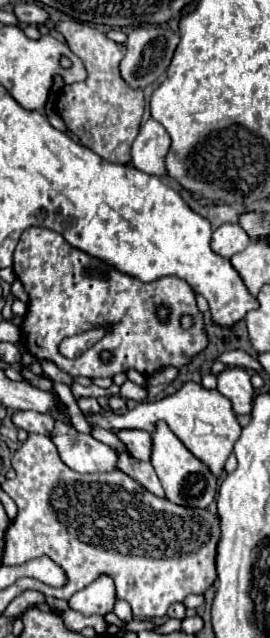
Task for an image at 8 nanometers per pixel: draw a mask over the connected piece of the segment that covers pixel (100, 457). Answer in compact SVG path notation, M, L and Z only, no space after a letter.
M57 421L53 431L53 443L57 445L61 459L79 473L97 473L97 471L115 471L117 453L93 439L91 435L77 433L69 423Z

